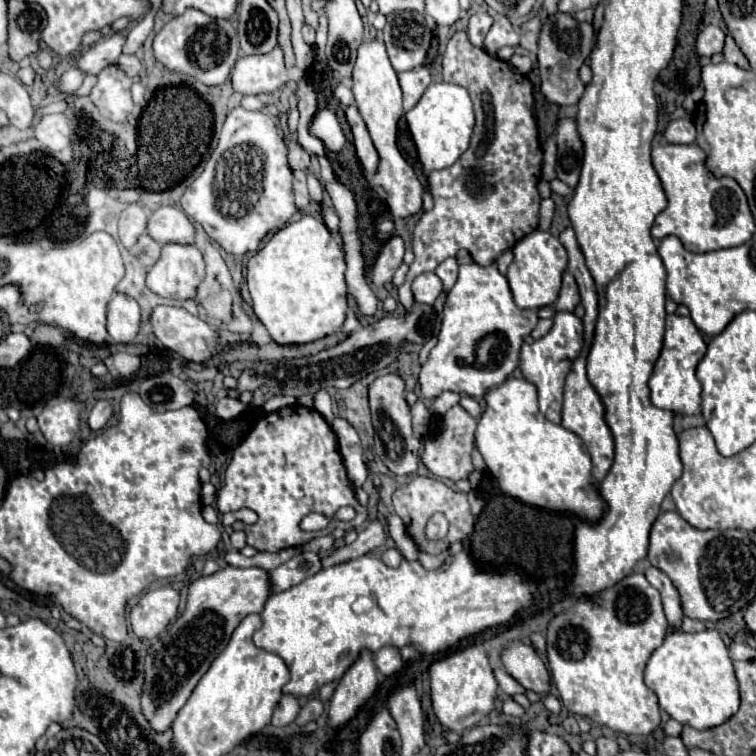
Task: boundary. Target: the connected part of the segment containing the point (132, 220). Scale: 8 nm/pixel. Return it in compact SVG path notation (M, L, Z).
M130 204L122 212L118 230L120 230L120 242L124 244L126 250L134 248L138 238L146 232L146 220L148 220L148 214L138 204Z

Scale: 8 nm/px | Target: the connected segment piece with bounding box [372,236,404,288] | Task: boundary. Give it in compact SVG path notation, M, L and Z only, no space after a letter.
M394 236L384 246L384 250L380 252L380 256L376 260L376 266L372 270L372 284L382 288L386 282L390 282L394 272L402 264L402 256L404 256L404 242L400 236Z

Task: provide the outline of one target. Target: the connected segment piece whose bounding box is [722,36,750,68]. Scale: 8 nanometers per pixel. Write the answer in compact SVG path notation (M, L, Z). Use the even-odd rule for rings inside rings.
M732 36L726 38L726 46L724 46L722 54L724 54L724 60L730 62L730 64L736 64L736 66L740 66L740 68L750 68L746 56L740 52L740 48L736 46L736 42L734 42Z

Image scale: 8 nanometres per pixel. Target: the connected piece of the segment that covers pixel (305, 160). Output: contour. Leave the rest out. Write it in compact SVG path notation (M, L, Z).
M284 140L286 144L286 156L288 156L288 166L292 170L304 170L310 166L310 156L308 152L296 142L296 140Z

